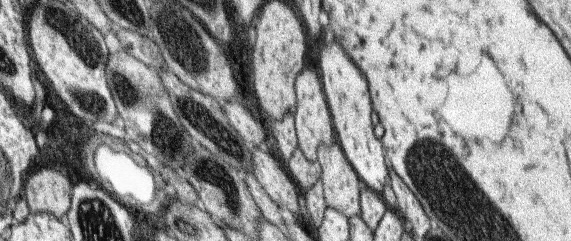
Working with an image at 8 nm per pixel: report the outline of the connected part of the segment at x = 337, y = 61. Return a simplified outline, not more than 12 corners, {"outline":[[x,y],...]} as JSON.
{"outline":[[326,34],[318,53],[336,141],[382,195],[389,164],[364,73]]}

